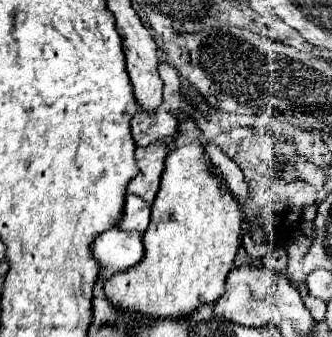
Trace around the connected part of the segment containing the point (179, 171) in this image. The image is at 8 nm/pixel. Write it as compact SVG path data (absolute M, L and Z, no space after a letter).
M187 111L187 119L179 121L179 135L171 145L161 187L151 207L151 223L143 235L145 257L133 269L115 273L105 281L107 301L123 313L181 319L201 303L213 305L223 295L227 273L241 247L243 215L225 181L209 171L213 165L197 133L197 121Z

